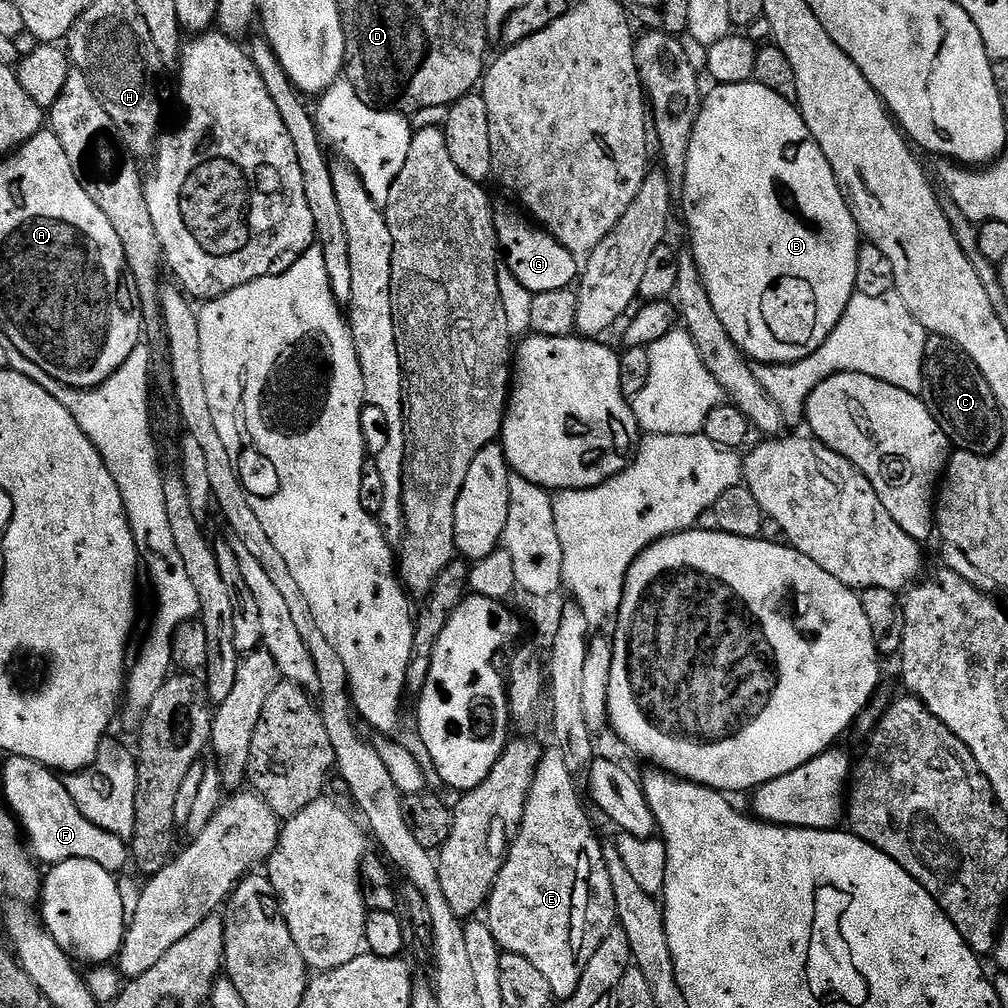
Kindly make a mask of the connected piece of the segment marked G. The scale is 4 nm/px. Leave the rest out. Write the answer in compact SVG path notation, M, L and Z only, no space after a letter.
M497 207L495 213L496 241L500 243L503 263L512 271L514 278L518 278L518 282L522 282L522 286L526 286L526 290L533 294L572 288L581 275L581 261L573 252L559 244L549 232L533 226L523 211L513 208Z

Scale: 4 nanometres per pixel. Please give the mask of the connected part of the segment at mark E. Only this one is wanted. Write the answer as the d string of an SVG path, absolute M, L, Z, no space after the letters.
M545 751L541 755L536 777L530 786L530 794L526 798L526 808L522 814L520 829L516 831L515 836L512 837L511 844L508 845L508 856L505 858L502 870L492 886L492 892L488 895L488 903L486 905L486 913L488 912L486 923L494 934L496 941L499 942L501 949L504 952L513 952L522 958L526 958L526 962L530 962L530 966L534 966L534 970L538 970L542 973L542 978L546 978L546 982L550 982L550 990L553 991L557 1001L570 998L574 994L574 990L578 990L578 982L582 978L583 968L590 958L594 957L594 952L598 946L602 945L607 932L617 923L614 890L610 886L610 874L606 870L604 849L601 841L596 841L596 832L592 829L592 824L588 821L588 816L584 813L583 806L580 805L580 796L576 793L576 784L572 780L575 780L574 773L568 769L563 755L559 751Z

